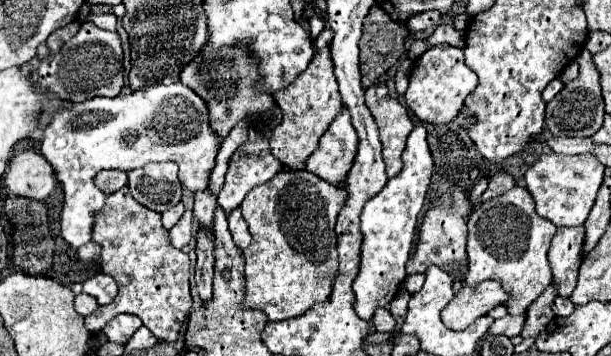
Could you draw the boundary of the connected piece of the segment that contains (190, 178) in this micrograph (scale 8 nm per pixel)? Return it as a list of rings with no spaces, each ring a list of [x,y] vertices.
[[[176,80],[168,86],[152,86],[128,96],[92,98],[60,110],[44,130],[42,156],[52,164],[64,188],[64,206],[60,218],[62,238],[80,248],[90,242],[94,214],[104,206],[106,194],[94,188],[94,176],[104,168],[134,170],[148,162],[170,160],[180,166],[184,188],[206,190],[208,178],[216,166],[222,136],[210,128],[206,102],[186,84]]]

